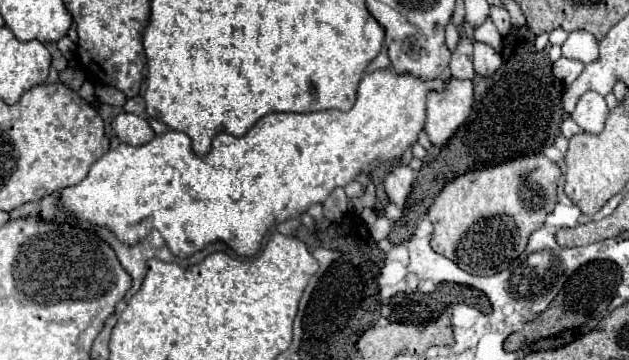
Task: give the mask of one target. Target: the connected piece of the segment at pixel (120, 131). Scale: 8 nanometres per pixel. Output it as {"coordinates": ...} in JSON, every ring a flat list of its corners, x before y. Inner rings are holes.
{"coordinates":[[121,112,113,120,111,126,113,126,119,142,129,144,129,146,143,146,143,144,151,142,153,136,155,136,147,118,137,116,137,114,129,114,129,112]]}

